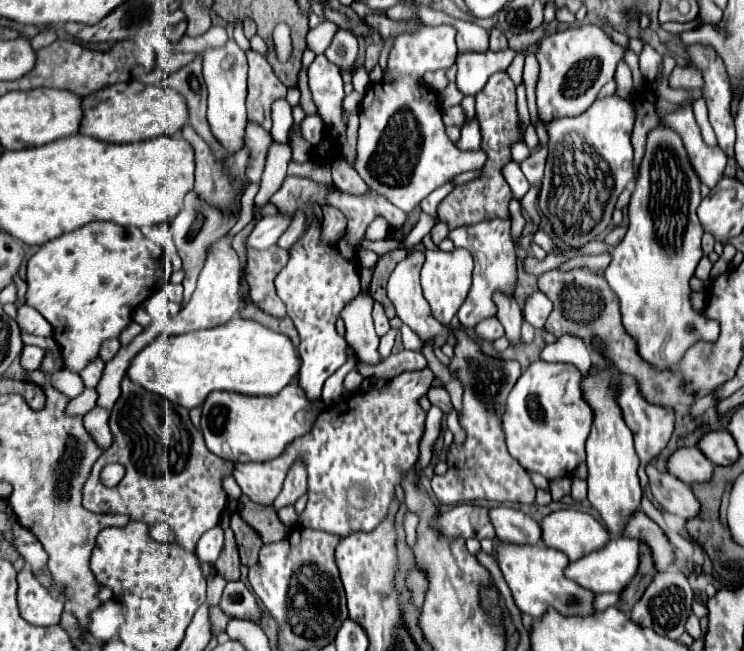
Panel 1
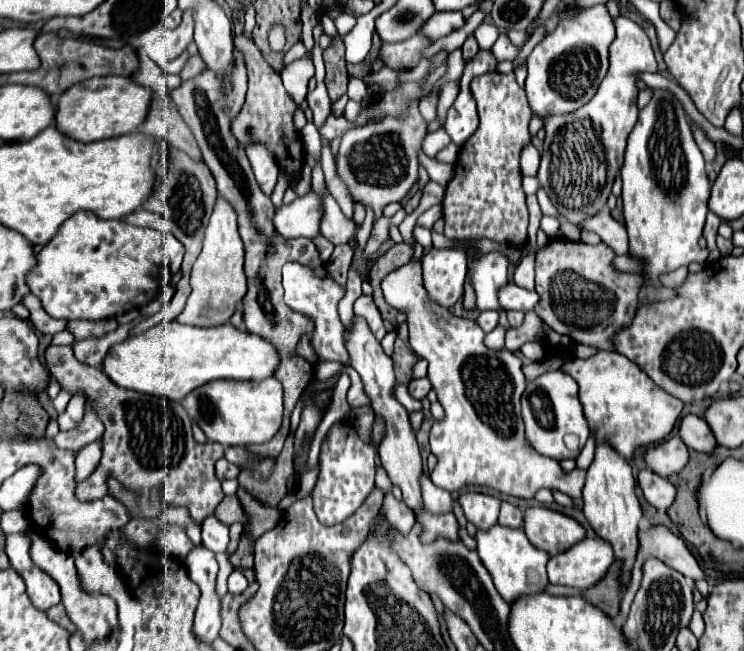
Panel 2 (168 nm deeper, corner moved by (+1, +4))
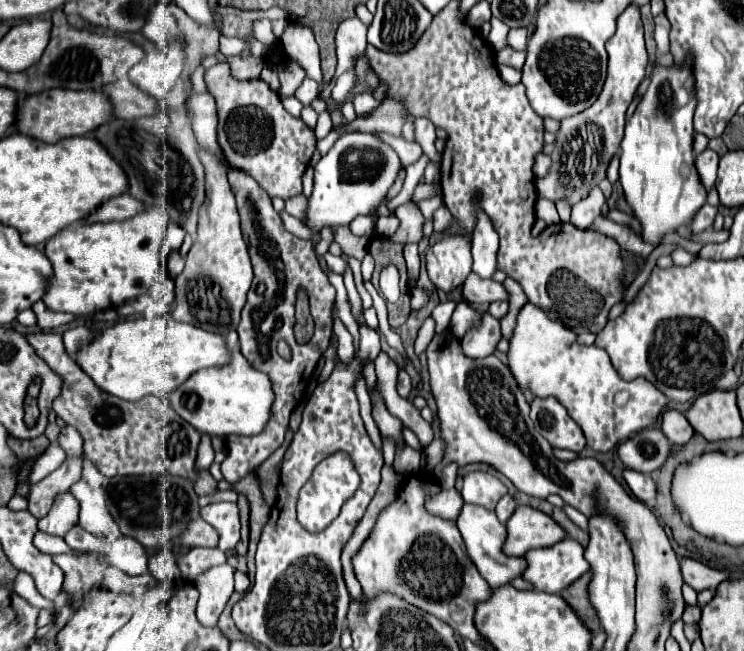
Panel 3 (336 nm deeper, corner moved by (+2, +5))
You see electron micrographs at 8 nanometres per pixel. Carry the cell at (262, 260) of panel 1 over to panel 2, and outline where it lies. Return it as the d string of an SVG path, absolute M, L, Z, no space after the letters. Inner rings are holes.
M235 51L235 73L233 73L233 93L221 97L219 91L219 79L213 77L213 73L209 69L205 69L203 73L199 73L197 77L183 81L177 89L171 91L171 97L175 101L177 111L181 113L181 117L185 119L185 123L191 127L205 165L211 169L215 181L217 181L217 191L223 199L227 199L233 209L237 211L237 225L239 225L239 235L243 239L245 245L245 275L247 275L247 295L243 299L243 321L247 325L249 333L255 333L267 341L271 341L279 355L281 355L281 365L275 371L275 377L283 383L285 389L285 417L283 417L283 427L279 429L279 433L265 443L263 447L249 447L253 453L259 455L271 455L277 457L283 449L283 443L289 435L289 415L295 409L301 391L305 389L307 381L311 379L311 363L305 361L303 357L295 355L295 347L297 341L303 333L311 333L313 323L309 317L291 311L285 303L283 303L283 287L281 287L281 267L287 261L297 261L297 263L305 263L309 267L313 267L317 271L317 275L325 275L323 271L323 263L319 259L319 253L313 245L311 239L283 239L281 235L275 233L273 225L271 225L271 217L273 217L273 203L271 199L259 189L251 165L247 161L247 155L241 147L241 143L237 143L237 139L233 139L231 133L231 121L235 119L235 115L241 111L243 103L245 103L245 91L247 91L247 73L245 73L245 65L243 65L243 57Z

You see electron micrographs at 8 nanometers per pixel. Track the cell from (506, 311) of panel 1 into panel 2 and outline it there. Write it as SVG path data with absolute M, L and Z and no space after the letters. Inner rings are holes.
M485 253L479 261L471 265L471 281L477 293L477 309L503 311L497 303L497 291L505 287L507 281L507 257L503 253Z

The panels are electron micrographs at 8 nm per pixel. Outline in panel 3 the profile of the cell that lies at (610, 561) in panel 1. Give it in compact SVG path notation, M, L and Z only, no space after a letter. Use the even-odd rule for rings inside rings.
M562 540L554 546L528 550L524 554L526 568L522 578L534 586L534 590L558 594L588 572L584 560L584 548L576 540Z

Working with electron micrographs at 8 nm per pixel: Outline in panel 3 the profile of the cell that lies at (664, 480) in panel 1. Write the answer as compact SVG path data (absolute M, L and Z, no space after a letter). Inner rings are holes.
M624 470L622 476L624 476L628 488L632 490L632 494L640 502L644 502L648 508L652 508L652 504L656 500L656 484L650 478L650 474L640 474L636 470Z

